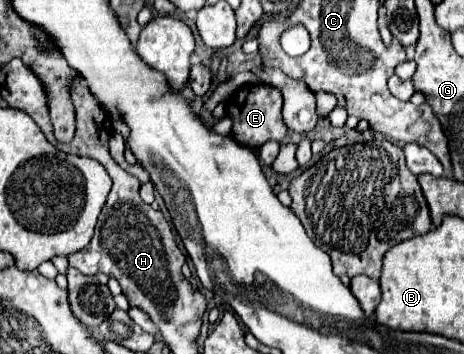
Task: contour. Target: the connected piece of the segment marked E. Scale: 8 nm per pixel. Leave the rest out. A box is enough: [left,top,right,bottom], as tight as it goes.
[227,84,287,148]

